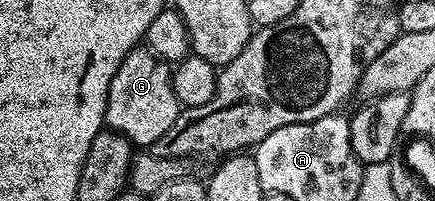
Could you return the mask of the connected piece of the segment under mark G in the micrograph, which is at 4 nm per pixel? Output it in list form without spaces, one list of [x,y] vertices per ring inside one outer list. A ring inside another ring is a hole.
[[[136,47],[117,67],[113,83],[109,83],[107,106],[103,120],[106,128],[128,139],[135,147],[153,147],[177,119],[180,103],[173,95],[172,66],[155,57],[145,47]]]

